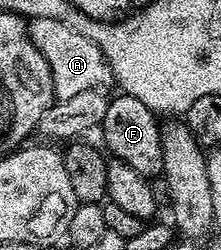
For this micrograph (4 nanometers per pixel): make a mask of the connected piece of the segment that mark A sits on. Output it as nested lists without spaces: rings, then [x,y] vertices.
[[[35,16],[29,21],[28,35],[30,41],[36,46],[36,50],[44,54],[44,62],[48,62],[52,70],[55,101],[67,100],[76,94],[84,94],[84,90],[101,89],[106,86],[102,84],[111,83],[110,66],[100,46],[95,40],[89,40],[84,34],[77,32],[66,21]]]

